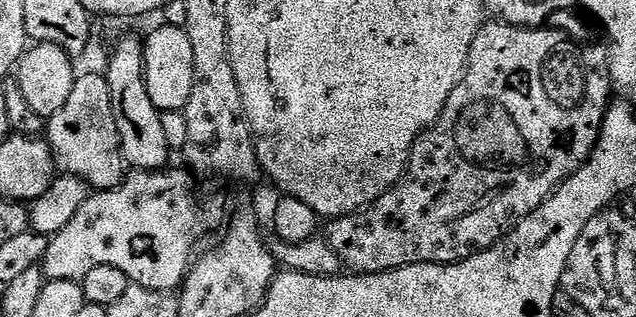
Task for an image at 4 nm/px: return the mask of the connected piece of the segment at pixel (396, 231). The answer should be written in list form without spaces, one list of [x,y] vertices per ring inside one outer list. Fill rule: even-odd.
[[[501,23],[483,24],[482,30],[470,45],[470,54],[466,60],[466,72],[459,79],[457,87],[452,91],[444,111],[438,122],[431,125],[418,137],[414,150],[410,152],[410,161],[401,181],[393,185],[373,205],[361,209],[359,213],[349,213],[347,217],[336,217],[324,229],[324,239],[340,255],[343,266],[347,270],[359,273],[386,273],[390,269],[399,269],[405,265],[450,265],[453,261],[463,261],[493,245],[505,237],[514,226],[519,225],[529,213],[539,209],[550,194],[562,182],[577,171],[582,163],[590,158],[594,148],[598,146],[598,136],[606,118],[606,110],[612,104],[612,82],[610,79],[610,62],[605,48],[598,45],[577,45],[566,33],[551,27],[523,27],[521,25],[504,25]]]

